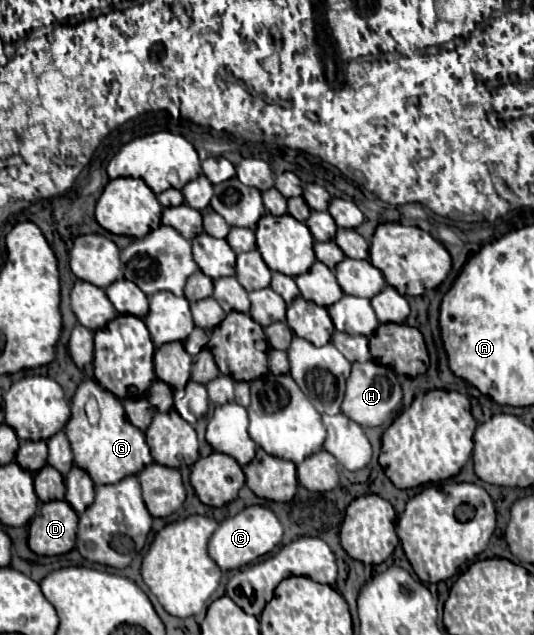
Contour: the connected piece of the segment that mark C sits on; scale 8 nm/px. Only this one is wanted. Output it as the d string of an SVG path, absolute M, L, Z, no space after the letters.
M253 505L245 507L241 513L225 519L219 523L217 531L209 539L209 557L223 569L223 571L233 571L239 569L257 557L263 557L265 553L273 551L283 537L283 527L275 513L263 505Z

